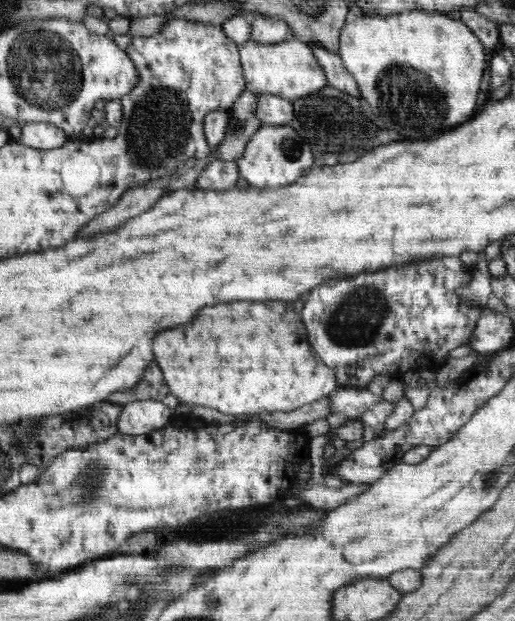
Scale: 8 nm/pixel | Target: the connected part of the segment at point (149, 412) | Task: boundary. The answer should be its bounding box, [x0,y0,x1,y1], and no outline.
[117,400,172,435]

